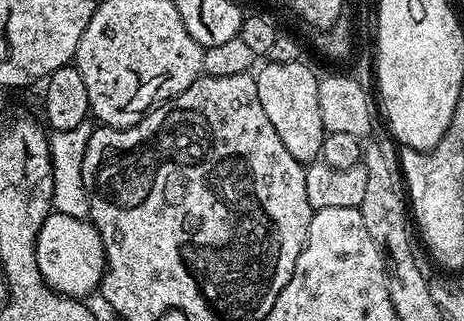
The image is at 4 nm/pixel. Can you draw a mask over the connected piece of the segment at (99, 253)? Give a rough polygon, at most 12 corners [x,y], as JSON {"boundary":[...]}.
{"boundary":[[54,211],[36,241],[42,280],[82,299],[106,271],[89,218]]}

